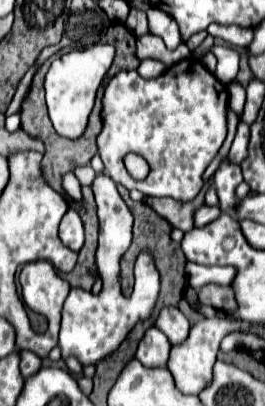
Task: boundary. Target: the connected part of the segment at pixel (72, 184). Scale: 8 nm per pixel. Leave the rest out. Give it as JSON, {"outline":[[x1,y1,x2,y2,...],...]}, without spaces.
{"outline":[[65,174,63,176,63,188,65,188,65,192,71,196,71,200,77,200,77,202,81,202,83,198,81,198,81,184,79,184,79,180,75,178,75,174]]}

